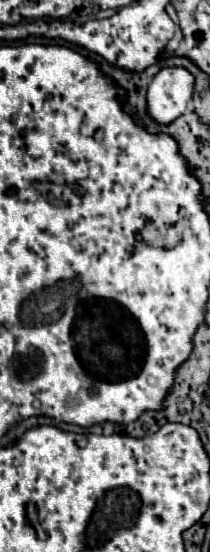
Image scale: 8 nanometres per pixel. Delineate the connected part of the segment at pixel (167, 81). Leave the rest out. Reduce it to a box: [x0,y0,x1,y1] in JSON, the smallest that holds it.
[147,67,193,125]

